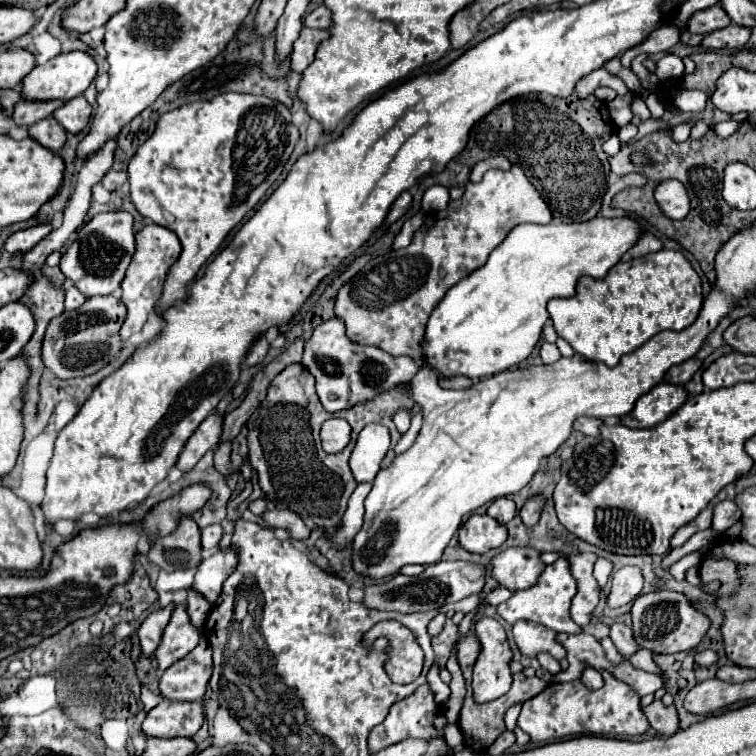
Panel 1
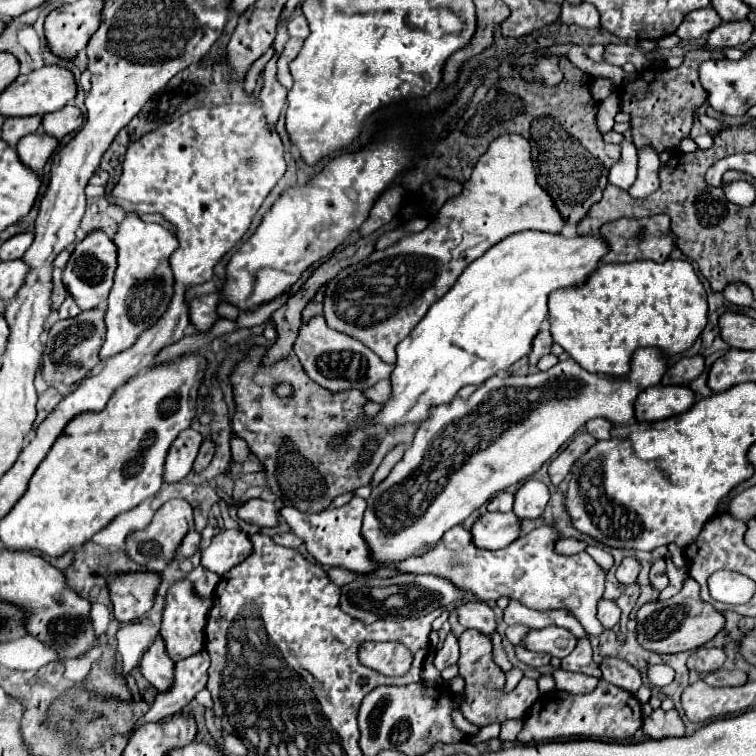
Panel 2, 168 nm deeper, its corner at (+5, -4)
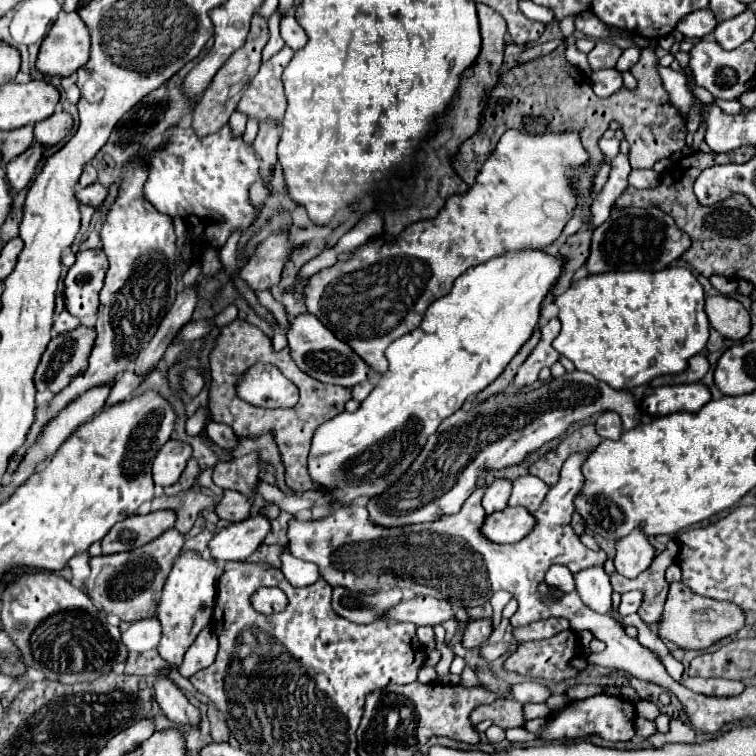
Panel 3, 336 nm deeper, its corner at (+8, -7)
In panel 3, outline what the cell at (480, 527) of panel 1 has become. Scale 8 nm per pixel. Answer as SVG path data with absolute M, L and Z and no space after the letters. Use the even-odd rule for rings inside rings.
M506 506L502 512L488 514L480 532L484 538L490 538L496 544L512 544L528 536L534 528L536 520L526 508L512 508Z

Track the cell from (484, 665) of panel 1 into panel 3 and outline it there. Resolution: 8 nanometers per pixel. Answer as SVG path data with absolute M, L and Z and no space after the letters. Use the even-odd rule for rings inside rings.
M414 596L410 600L402 600L398 606L388 610L386 618L412 622L416 626L436 626L446 620L456 620L456 614L446 600L438 600L432 596Z

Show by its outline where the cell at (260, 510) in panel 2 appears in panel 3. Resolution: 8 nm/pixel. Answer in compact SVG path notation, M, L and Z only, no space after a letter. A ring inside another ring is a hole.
M226 490L220 504L216 506L216 514L226 522L242 522L252 514L252 502L240 492Z

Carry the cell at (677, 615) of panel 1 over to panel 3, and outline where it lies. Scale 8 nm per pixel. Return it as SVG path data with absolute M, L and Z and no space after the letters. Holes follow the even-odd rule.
M674 582L674 584L670 584L668 600L666 600L664 612L658 620L658 636L664 642L672 642L684 650L706 650L714 642L718 642L730 634L736 634L742 626L744 626L744 614L738 606L734 606L730 602L718 602L712 598L698 596L696 592L686 588L686 584Z

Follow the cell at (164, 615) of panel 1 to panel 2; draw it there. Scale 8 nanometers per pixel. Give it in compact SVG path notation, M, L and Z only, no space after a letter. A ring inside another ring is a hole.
M157 637L157 641L145 651L139 669L141 669L143 677L145 677L159 693L171 689L175 663L167 657L165 643L161 641L161 637Z

